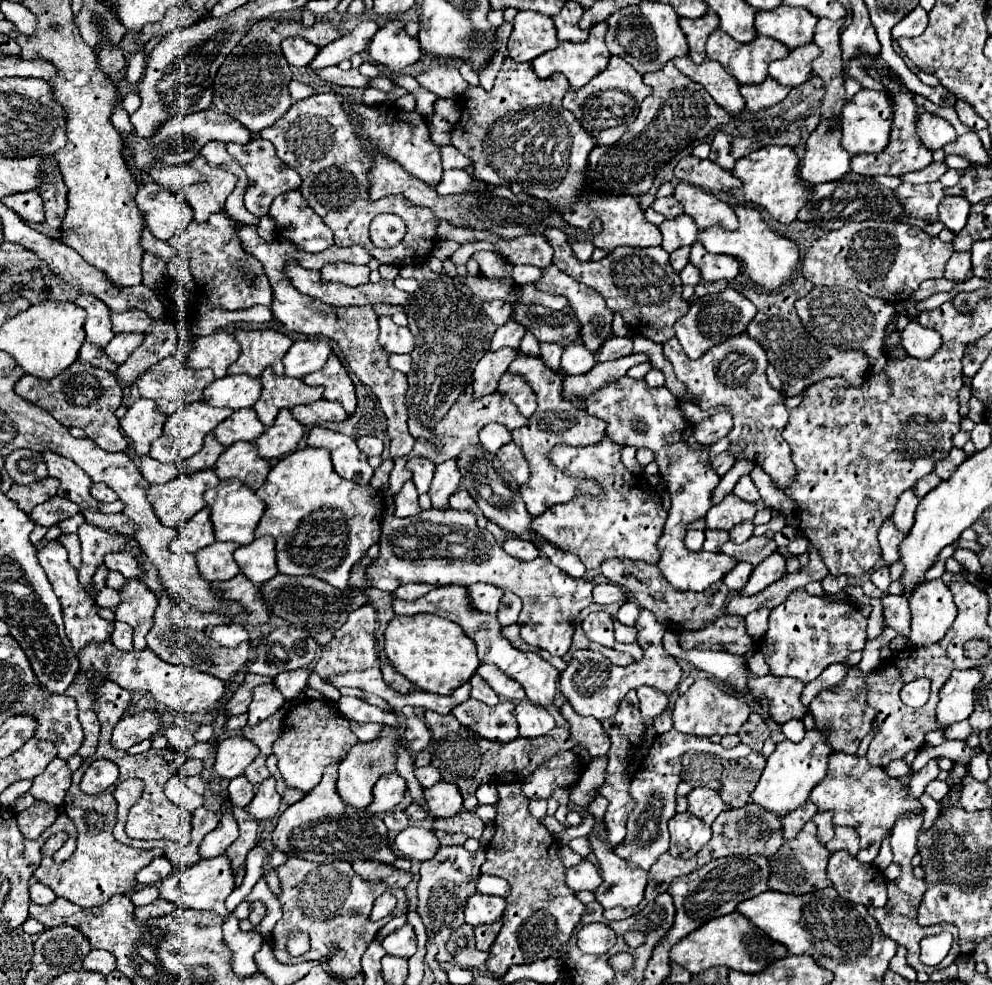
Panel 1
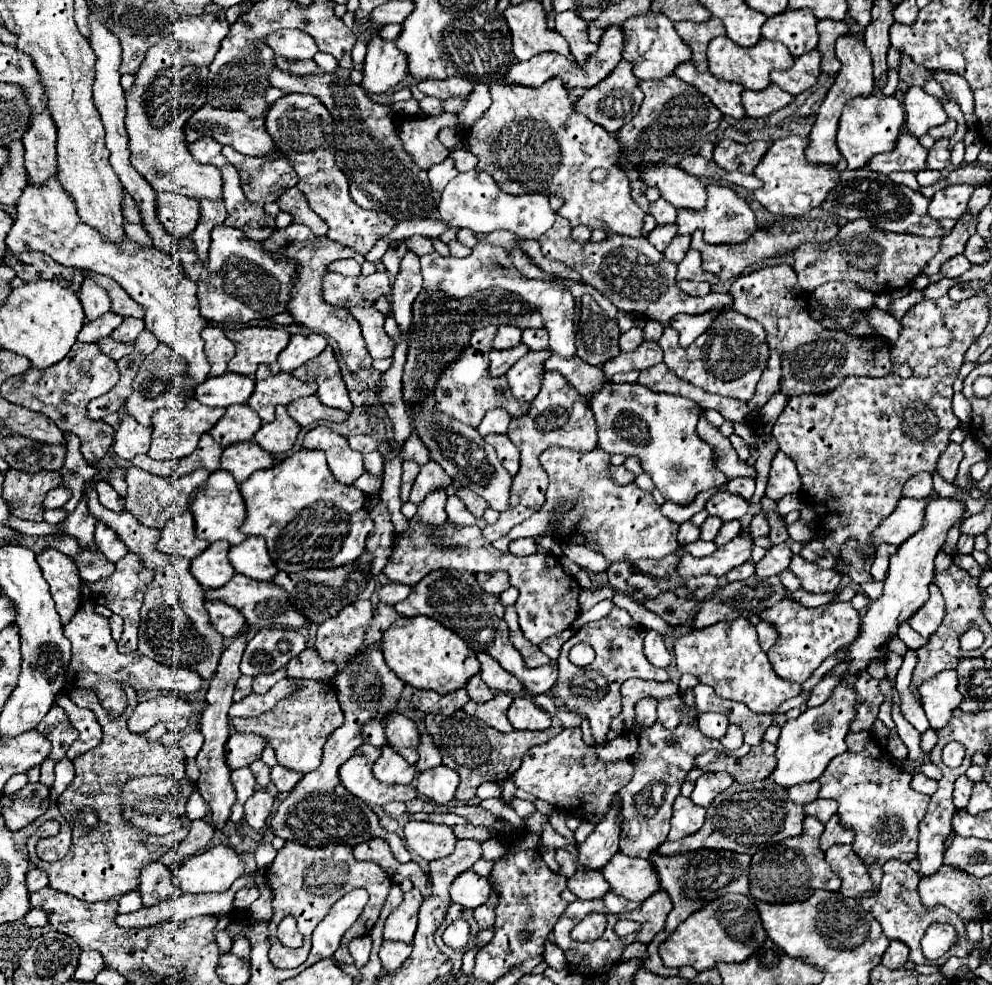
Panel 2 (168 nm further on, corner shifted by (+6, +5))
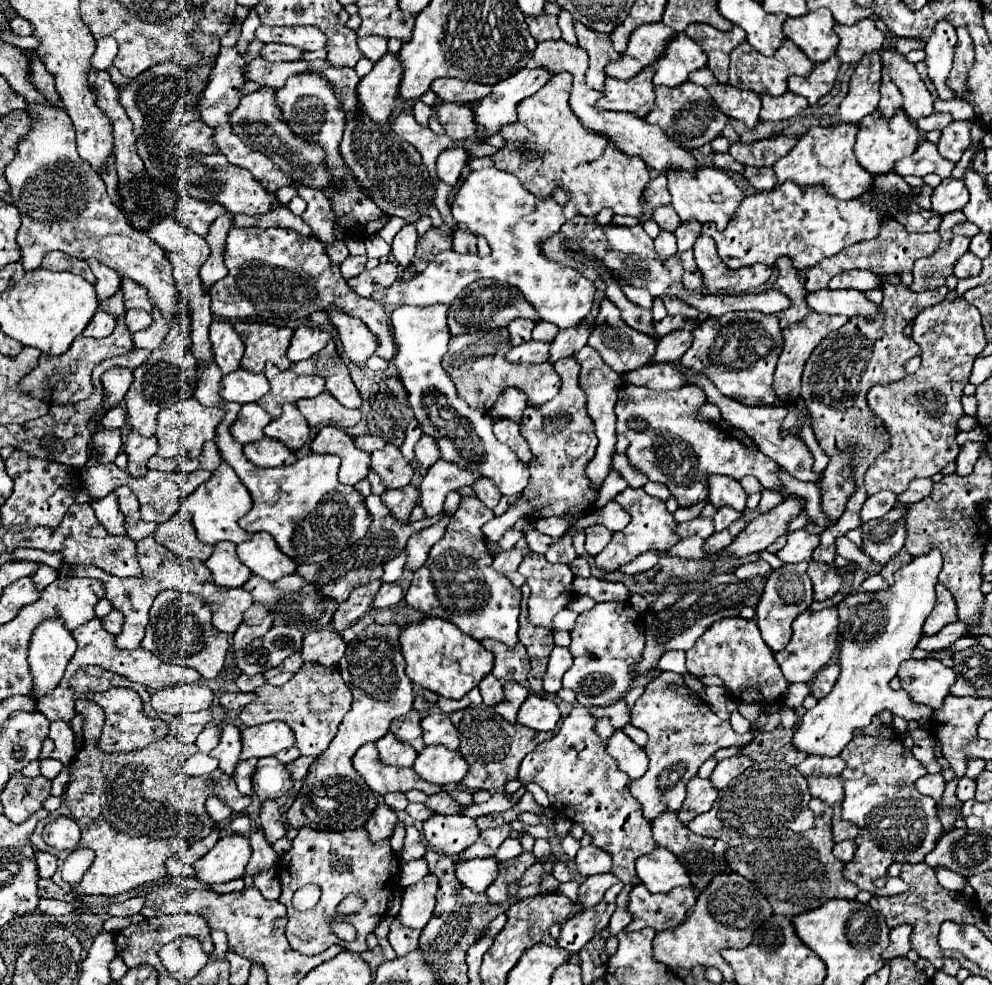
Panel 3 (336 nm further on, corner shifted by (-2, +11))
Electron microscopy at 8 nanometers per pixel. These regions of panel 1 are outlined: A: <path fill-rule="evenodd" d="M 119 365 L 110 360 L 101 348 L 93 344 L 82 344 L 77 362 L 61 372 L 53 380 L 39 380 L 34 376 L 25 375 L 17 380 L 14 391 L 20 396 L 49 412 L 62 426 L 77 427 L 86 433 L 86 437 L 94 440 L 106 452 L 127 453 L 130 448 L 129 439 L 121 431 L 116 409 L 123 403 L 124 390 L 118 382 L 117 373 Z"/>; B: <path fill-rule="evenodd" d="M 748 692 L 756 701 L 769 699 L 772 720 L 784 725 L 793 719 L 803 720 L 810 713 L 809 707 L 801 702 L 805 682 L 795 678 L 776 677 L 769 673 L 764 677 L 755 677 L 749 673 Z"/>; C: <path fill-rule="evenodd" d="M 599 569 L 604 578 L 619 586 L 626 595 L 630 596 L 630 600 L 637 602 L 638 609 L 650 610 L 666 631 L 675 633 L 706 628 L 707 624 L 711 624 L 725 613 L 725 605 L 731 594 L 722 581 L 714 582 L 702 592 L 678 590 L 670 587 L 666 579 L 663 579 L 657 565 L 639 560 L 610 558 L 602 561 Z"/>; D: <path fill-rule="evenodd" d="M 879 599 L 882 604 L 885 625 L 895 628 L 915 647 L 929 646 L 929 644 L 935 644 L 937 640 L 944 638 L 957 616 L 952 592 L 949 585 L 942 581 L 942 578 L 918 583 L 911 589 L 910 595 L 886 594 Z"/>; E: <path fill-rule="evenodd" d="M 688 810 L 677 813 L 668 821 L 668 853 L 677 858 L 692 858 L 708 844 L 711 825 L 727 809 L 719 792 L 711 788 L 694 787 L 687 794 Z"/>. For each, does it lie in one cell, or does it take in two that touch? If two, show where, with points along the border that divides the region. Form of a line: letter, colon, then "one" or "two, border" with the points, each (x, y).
A: two, border (77, 361), (90, 364), (93, 367), (107, 369), (113, 373)
B: one
C: one
D: two, border (906, 596), (906, 603), (910, 613), (907, 636)
E: two, border (686, 811), (698, 818), (710, 826)

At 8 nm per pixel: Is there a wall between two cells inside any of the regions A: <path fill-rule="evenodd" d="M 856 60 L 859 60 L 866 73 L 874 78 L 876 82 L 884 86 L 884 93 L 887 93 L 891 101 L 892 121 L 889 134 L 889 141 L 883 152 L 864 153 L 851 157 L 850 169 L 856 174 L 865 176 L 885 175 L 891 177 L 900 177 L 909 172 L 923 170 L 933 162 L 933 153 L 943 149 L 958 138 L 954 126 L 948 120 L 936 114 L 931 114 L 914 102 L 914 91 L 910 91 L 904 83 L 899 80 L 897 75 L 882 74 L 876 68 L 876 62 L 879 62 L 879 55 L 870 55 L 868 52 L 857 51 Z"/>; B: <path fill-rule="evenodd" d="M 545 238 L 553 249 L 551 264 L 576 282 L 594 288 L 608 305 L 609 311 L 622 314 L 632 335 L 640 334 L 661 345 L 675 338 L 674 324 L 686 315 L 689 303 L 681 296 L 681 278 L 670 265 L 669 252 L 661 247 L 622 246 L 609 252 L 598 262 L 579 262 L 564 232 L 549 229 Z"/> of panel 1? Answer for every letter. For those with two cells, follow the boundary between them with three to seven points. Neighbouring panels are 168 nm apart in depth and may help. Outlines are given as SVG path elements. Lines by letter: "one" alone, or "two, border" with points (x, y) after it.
A: two, border (922, 108), (918, 112), (916, 131), (919, 139), (932, 153)
B: one

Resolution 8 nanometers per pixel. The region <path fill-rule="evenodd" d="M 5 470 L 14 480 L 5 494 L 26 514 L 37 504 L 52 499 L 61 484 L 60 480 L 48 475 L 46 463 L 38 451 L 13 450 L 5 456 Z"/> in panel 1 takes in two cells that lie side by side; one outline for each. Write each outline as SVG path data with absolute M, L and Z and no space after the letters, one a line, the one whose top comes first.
M16 449L5 456L5 470L20 485L33 484L49 476L41 453L27 449Z
M49 475L33 484L20 485L14 483L5 494L20 510L30 514L30 510L34 509L34 506L52 499L57 494L60 484L60 480Z

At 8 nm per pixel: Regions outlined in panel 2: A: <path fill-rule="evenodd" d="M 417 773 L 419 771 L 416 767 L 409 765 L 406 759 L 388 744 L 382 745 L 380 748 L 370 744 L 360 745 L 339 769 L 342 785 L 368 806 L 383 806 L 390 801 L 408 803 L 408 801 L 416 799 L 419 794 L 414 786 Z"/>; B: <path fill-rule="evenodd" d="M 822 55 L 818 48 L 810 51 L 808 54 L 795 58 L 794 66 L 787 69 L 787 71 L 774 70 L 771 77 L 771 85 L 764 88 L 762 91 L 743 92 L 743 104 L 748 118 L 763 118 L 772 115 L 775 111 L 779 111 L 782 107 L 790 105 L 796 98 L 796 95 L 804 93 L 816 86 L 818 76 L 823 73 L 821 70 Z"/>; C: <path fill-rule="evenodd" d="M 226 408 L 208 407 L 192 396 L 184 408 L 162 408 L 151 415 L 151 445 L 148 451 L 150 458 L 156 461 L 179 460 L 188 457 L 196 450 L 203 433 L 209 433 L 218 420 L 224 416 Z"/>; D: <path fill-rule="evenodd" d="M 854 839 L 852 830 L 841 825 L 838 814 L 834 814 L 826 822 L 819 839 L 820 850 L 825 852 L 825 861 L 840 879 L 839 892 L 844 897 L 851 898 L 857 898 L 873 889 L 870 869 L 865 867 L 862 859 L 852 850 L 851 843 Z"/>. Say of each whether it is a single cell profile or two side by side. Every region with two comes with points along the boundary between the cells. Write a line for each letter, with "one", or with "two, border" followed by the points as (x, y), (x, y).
A: two, border (380, 748), (379, 755), (372, 764), (373, 775), (378, 780), (388, 784), (413, 784)
B: two, border (771, 84), (776, 84), (795, 97)
C: one
D: two, border (850, 845), (843, 843), (832, 844), (824, 851)

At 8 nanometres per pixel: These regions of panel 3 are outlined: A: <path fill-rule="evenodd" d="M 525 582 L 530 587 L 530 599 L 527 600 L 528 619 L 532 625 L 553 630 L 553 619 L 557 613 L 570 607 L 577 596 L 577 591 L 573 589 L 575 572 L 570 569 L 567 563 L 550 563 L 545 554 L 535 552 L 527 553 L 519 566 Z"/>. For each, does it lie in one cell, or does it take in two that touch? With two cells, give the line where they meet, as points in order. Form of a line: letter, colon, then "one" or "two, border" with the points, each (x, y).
A: one

